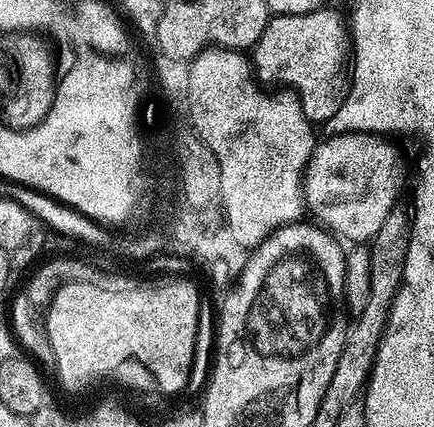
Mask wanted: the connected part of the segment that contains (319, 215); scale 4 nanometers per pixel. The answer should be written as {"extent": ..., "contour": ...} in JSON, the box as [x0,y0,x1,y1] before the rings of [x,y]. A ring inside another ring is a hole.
{"extent":[303,132,403,243],"contour":[[[358,132],[324,137],[303,170],[303,201],[310,217],[340,239],[370,243],[401,198],[403,158],[391,142],[381,134]]]}

